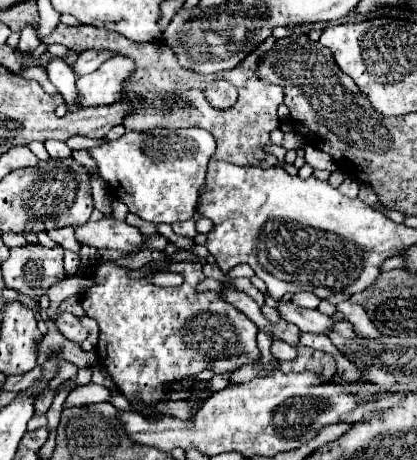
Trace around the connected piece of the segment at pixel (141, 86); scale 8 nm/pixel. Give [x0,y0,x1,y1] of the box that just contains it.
[46,24,284,168]

